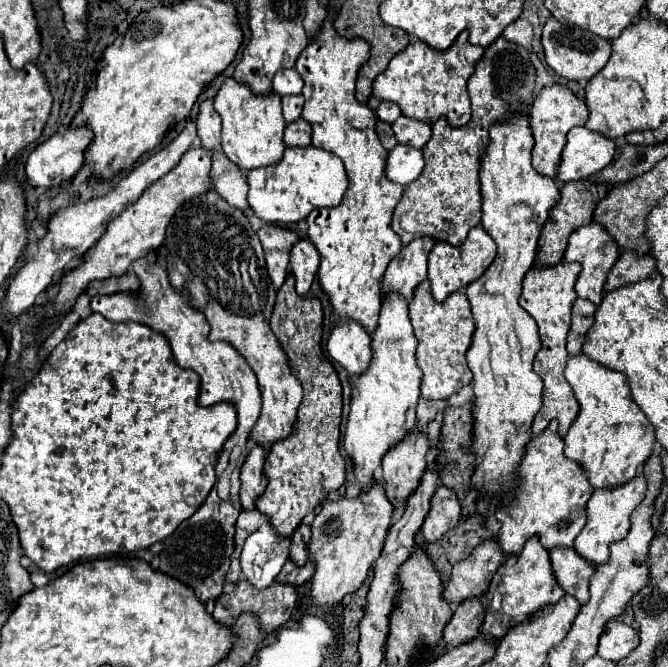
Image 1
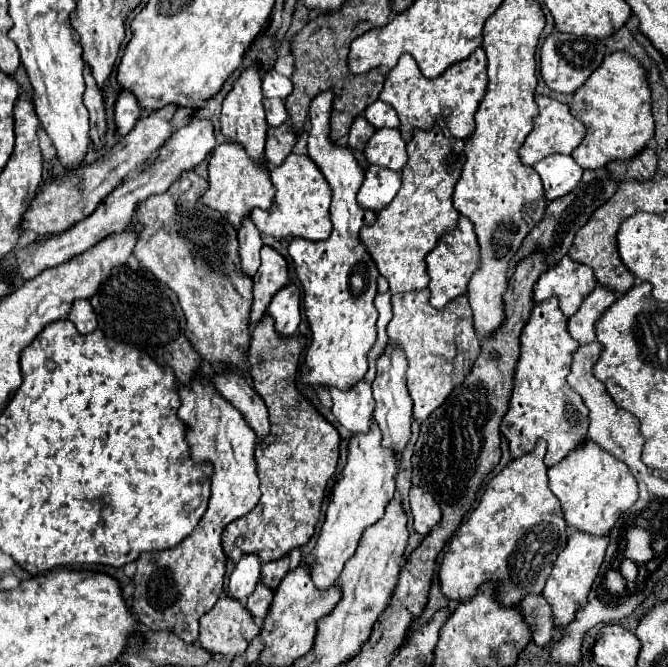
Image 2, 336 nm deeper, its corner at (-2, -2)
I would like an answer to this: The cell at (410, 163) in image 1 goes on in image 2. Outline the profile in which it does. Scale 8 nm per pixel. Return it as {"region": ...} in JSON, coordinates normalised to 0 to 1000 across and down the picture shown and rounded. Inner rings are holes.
{"region":[[[552,249],[534,291],[534,306],[543,315],[567,318],[591,297],[597,279],[600,279],[600,261],[591,261],[588,255],[573,255],[570,249]]]}

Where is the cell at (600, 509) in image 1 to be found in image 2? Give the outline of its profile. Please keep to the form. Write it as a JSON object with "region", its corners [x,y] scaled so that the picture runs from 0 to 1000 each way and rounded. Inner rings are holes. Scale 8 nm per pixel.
{"region":[[[858,798],[852,804],[849,819],[843,822],[843,828],[834,834],[825,864],[819,867],[810,891],[813,897],[822,903],[825,918],[828,918],[828,939],[849,939],[861,921],[867,918],[867,912],[873,912],[879,906],[879,891],[897,861],[903,834],[906,834],[906,822],[912,816],[912,807],[885,807],[885,801],[867,801]]]}

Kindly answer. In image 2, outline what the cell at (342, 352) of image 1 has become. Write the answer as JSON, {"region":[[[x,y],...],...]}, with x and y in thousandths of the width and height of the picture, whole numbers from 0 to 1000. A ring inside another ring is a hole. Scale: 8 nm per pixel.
{"region":[[[537,573],[537,579],[525,585],[493,585],[499,609],[496,618],[504,627],[504,633],[519,642],[525,651],[552,648],[555,639],[555,621],[561,612],[561,600],[555,591],[552,573]]]}

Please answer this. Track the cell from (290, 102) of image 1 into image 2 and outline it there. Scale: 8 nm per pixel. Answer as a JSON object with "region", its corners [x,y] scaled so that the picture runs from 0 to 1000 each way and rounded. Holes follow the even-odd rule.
{"region":[[[397,147],[394,150],[394,162],[397,162],[397,180],[400,180],[403,189],[418,189],[418,186],[430,183],[430,168],[427,168],[424,150]]]}

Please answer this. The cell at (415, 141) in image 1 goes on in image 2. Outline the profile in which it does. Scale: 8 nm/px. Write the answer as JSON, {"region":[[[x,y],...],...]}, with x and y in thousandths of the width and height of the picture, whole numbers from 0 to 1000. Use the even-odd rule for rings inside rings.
{"region":[[[570,192],[561,195],[561,201],[552,207],[546,225],[546,240],[558,249],[573,249],[591,258],[600,258],[600,252],[609,243],[609,225],[606,213],[591,192]]]}

